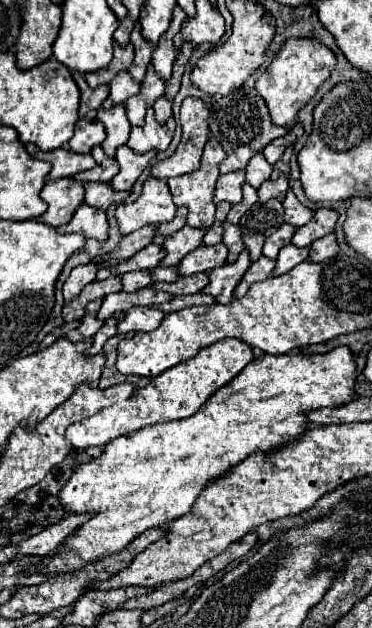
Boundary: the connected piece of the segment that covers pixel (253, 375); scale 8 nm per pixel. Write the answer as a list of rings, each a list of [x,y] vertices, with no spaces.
[[[338,346],[326,354],[266,354],[264,358],[252,360],[234,380],[230,380],[230,384],[214,392],[214,396],[210,396],[210,400],[206,400],[206,404],[194,416],[142,428],[140,432],[132,432],[132,436],[120,436],[118,440],[112,440],[100,458],[80,464],[74,470],[72,478],[62,486],[58,496],[64,516],[92,514],[92,518],[76,528],[54,552],[54,556],[44,556],[40,562],[28,564],[24,574],[30,572],[56,576],[64,572],[78,572],[102,556],[122,552],[122,548],[144,530],[188,514],[194,500],[210,480],[222,476],[252,452],[270,452],[302,434],[306,430],[306,410],[338,406],[352,400],[354,380],[356,364],[352,360],[352,352],[346,346]]]

